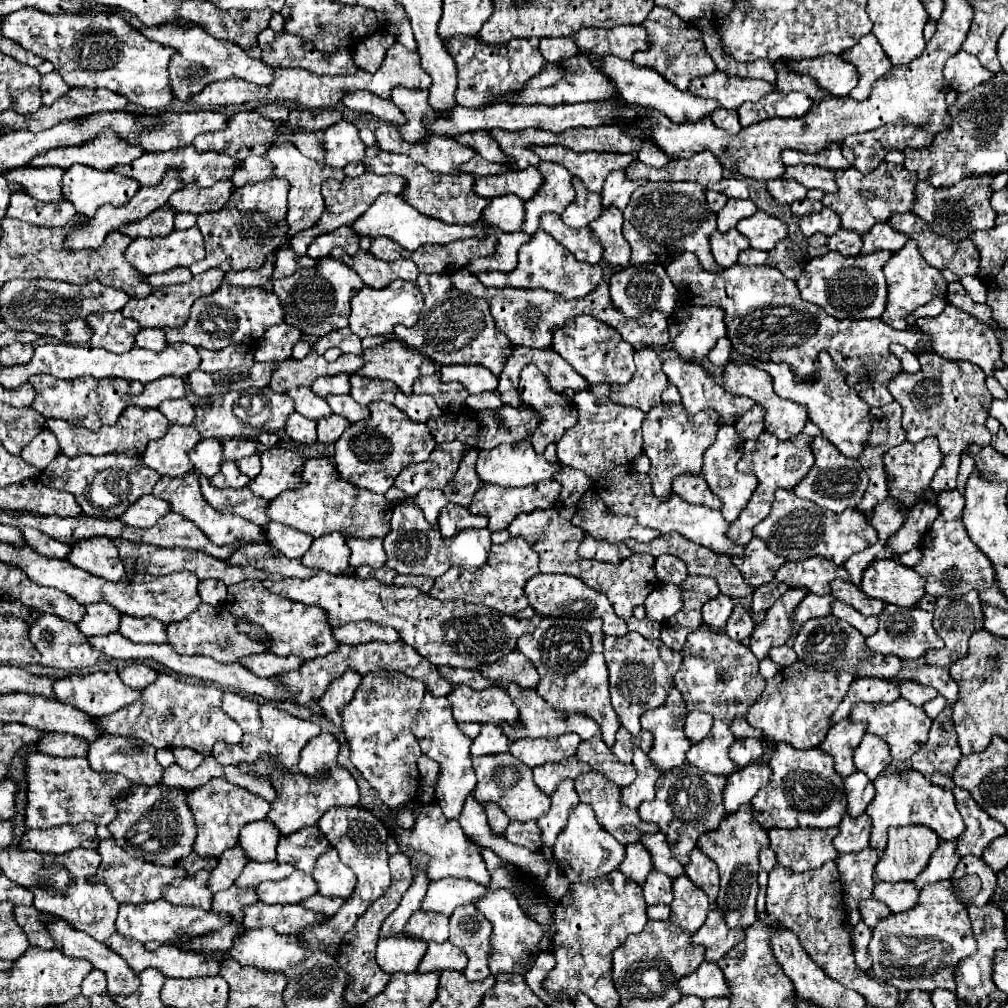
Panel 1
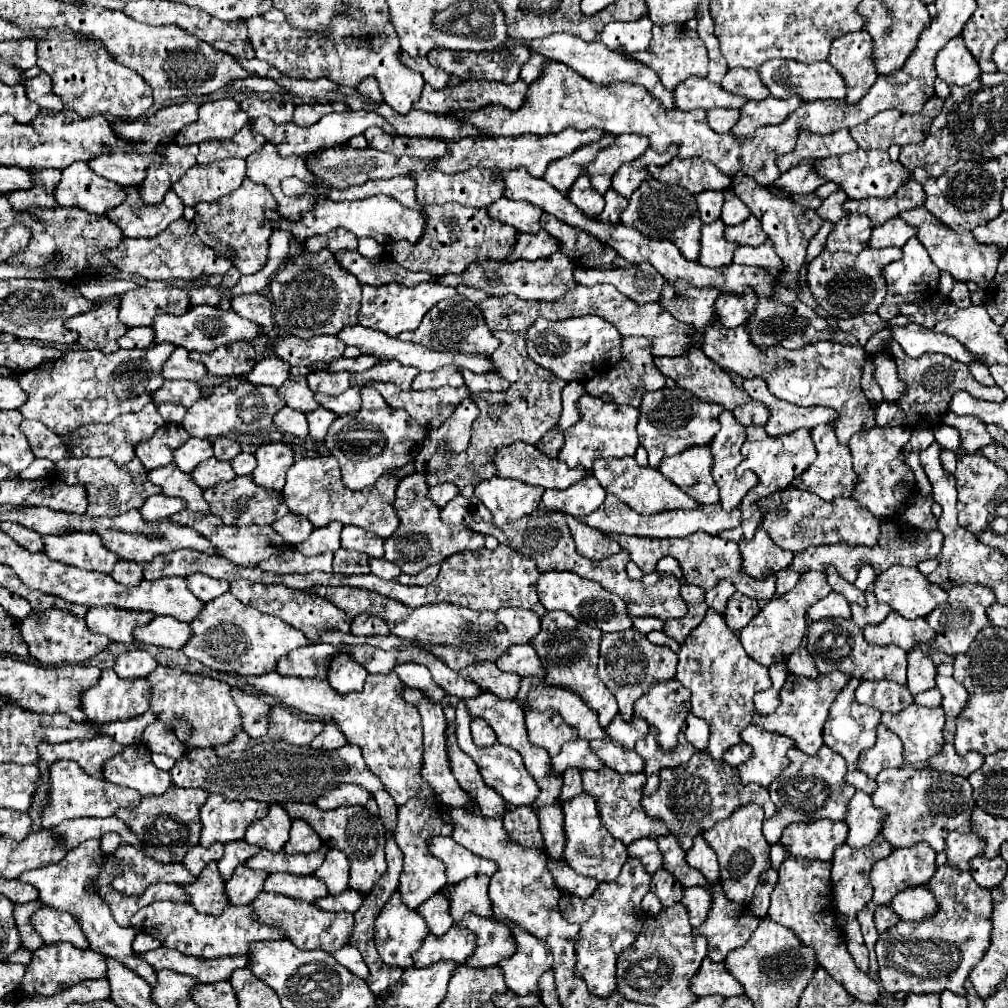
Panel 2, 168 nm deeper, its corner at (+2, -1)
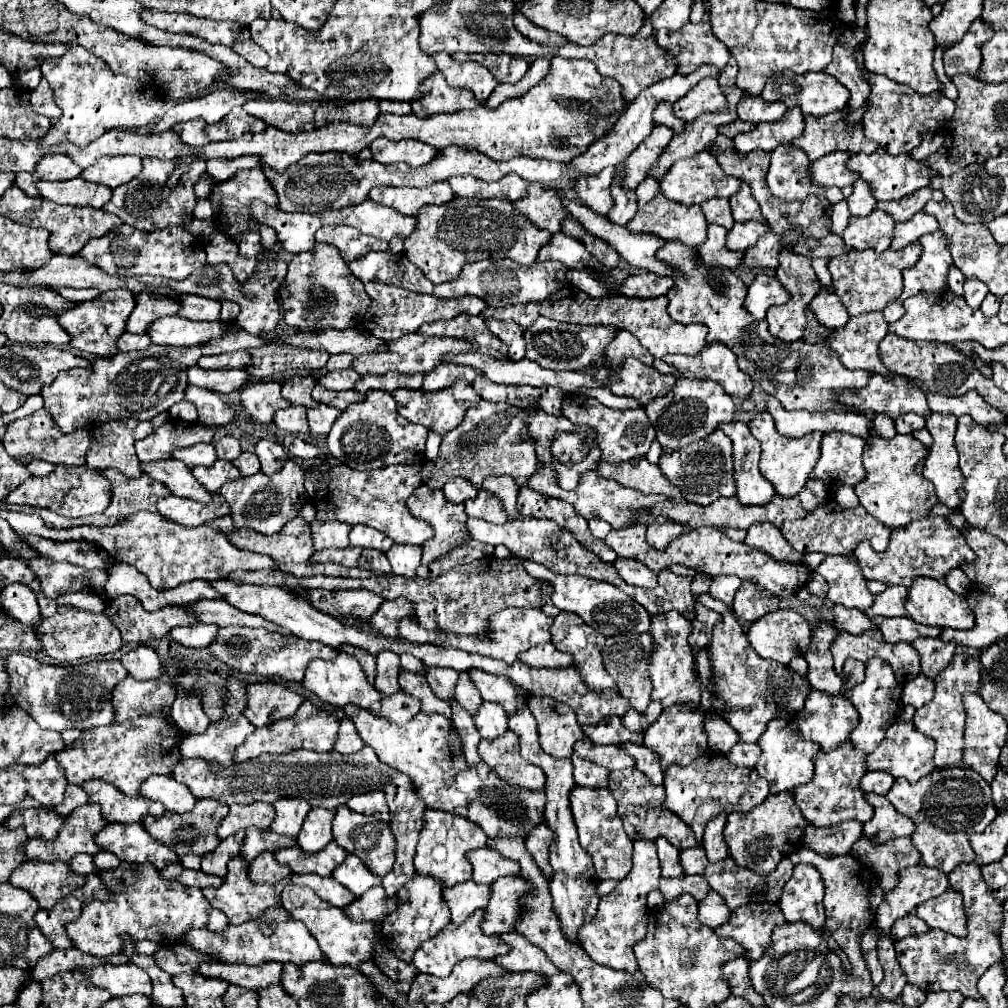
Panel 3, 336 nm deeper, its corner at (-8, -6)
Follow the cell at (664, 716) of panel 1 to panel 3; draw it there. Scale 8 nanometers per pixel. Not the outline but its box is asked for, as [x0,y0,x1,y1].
[649,612,699,708]

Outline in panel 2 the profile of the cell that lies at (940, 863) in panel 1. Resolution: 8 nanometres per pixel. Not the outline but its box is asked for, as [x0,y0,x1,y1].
[947,833,985,869]

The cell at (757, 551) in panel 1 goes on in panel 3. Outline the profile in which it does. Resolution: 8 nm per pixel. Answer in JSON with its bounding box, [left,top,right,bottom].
[745,522,803,564]

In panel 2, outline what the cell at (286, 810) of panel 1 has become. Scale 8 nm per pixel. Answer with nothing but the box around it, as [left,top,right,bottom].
[317,785,371,809]

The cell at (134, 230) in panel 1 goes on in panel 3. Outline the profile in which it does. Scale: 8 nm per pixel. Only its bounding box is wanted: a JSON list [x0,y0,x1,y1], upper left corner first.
[105,158,205,232]

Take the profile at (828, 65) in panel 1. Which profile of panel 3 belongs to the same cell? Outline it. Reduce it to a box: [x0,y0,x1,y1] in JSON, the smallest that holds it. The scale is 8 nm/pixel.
[761,70,849,116]

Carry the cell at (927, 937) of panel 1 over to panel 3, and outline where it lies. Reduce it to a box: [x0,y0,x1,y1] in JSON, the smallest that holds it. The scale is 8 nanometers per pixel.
[895,862,1003,1000]

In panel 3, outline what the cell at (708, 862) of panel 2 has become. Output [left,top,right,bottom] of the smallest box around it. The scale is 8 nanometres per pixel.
[703,818,727,862]

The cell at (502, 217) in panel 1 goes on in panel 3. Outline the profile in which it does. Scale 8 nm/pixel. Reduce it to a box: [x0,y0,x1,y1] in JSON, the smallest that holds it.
[513,184,567,234]

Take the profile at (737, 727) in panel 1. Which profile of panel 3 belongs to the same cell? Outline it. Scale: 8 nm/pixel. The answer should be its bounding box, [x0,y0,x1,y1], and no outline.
[755,716,819,794]

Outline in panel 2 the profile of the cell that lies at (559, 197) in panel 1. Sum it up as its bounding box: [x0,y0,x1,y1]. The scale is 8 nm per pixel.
[543,133,617,195]

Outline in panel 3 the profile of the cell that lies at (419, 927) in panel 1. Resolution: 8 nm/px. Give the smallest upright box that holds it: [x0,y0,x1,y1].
[443,882,489,926]

